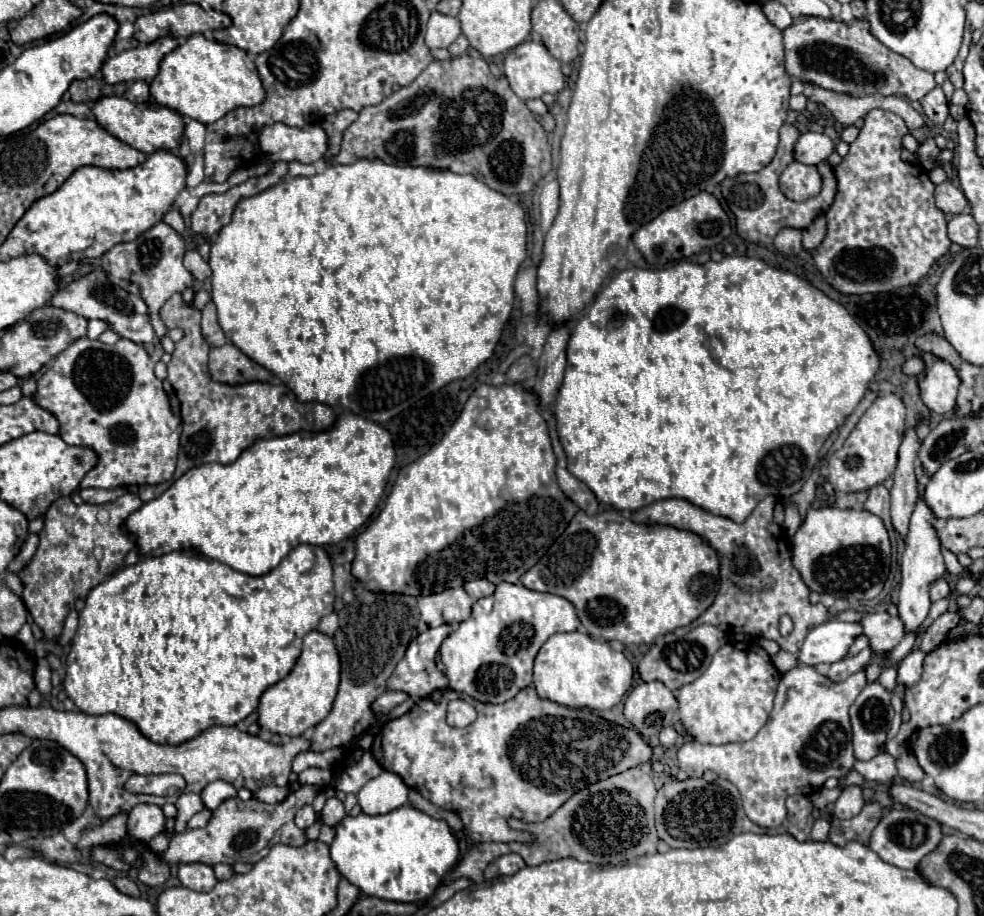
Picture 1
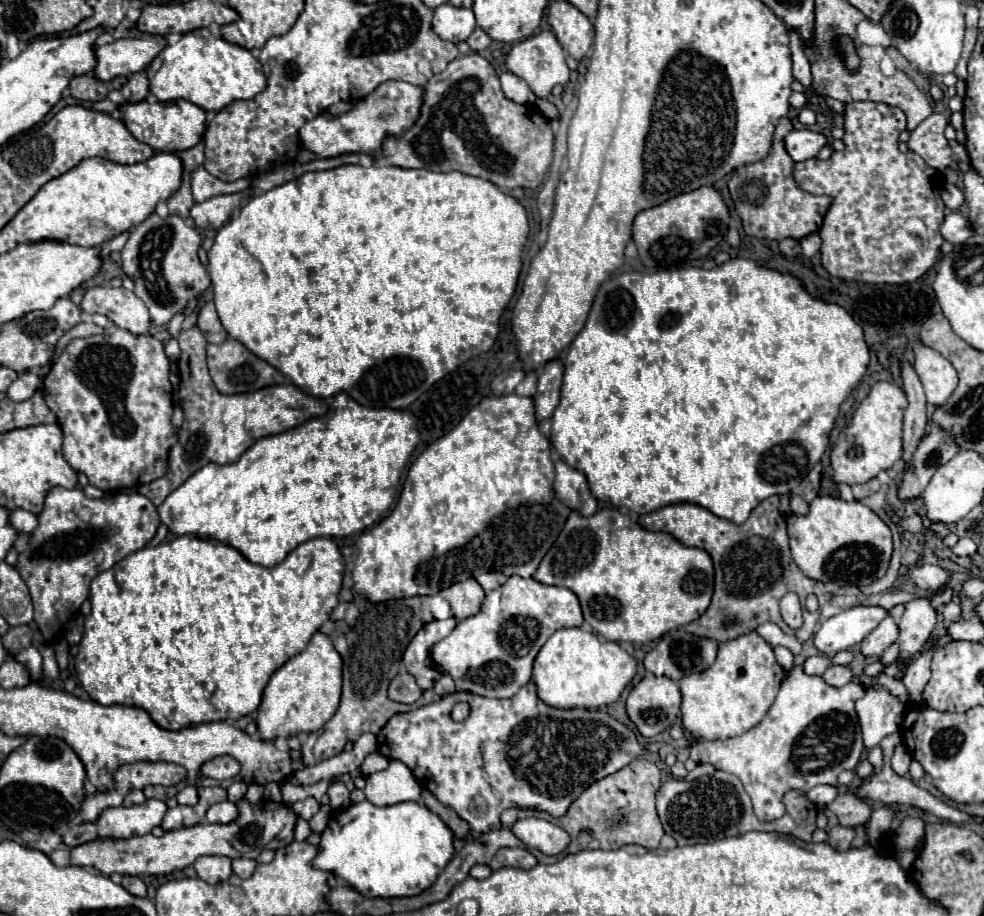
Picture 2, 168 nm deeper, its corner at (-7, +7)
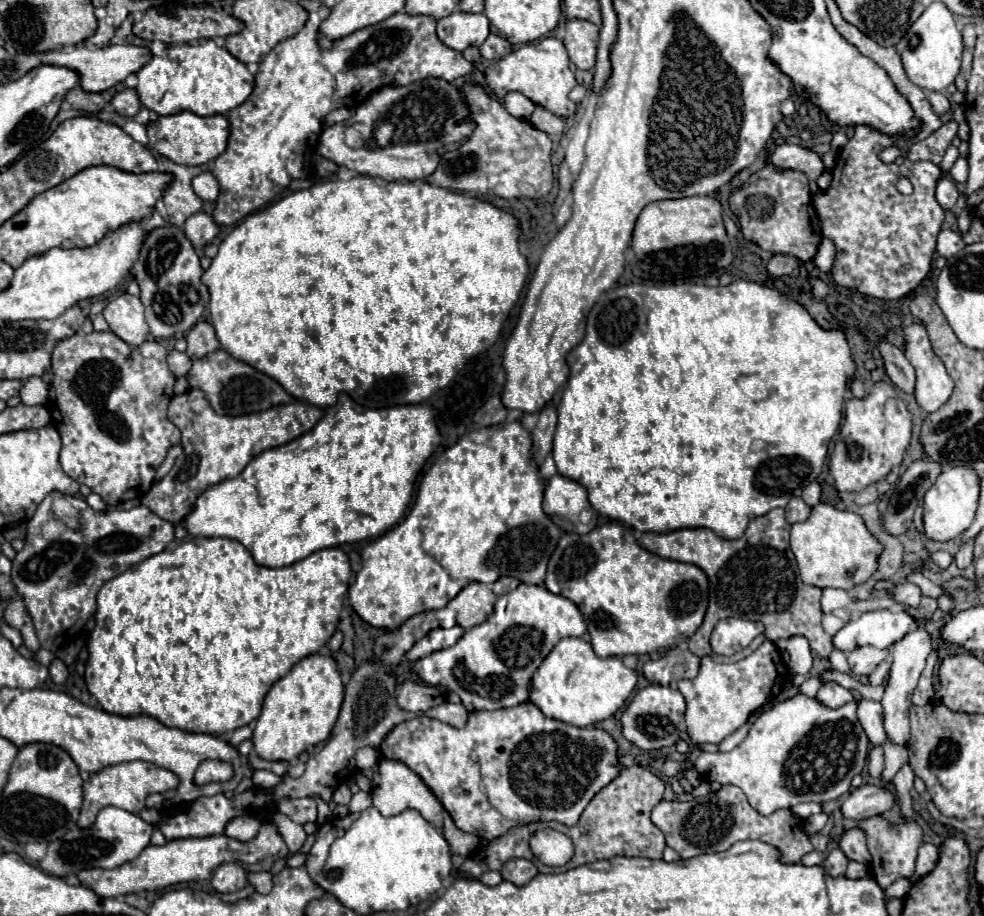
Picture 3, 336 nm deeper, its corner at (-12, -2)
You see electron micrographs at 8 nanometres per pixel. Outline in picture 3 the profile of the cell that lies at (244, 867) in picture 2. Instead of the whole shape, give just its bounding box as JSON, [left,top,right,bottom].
[248,873,272,895]

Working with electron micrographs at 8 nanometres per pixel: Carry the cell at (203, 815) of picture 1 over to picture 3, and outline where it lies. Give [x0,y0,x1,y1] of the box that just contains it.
[224,815,260,843]

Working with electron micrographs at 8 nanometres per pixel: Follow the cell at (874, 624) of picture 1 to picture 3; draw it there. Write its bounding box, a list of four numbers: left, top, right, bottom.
[848,647,886,677]

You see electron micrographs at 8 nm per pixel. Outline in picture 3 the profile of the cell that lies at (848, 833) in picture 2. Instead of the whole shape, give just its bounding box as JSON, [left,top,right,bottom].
[824,847,848,877]

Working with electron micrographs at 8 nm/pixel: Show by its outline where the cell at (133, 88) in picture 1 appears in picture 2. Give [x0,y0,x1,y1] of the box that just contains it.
[121,72,149,102]

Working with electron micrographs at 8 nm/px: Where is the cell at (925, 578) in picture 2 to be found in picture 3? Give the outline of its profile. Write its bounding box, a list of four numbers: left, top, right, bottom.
[890,583,922,607]

